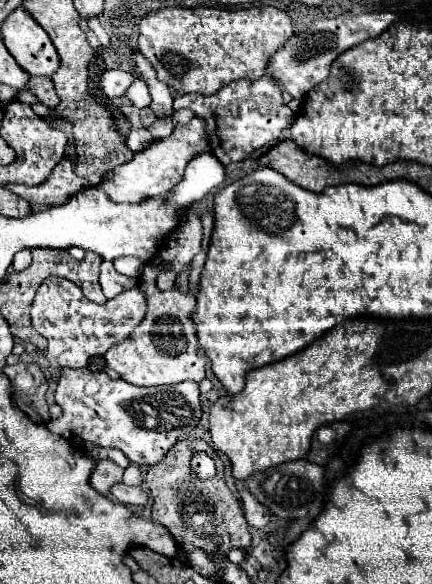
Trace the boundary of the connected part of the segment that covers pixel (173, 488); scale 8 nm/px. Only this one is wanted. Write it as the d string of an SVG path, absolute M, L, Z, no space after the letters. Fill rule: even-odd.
M179 440L163 462L149 466L145 482L153 496L153 522L163 524L183 552L191 552L195 548L203 548L207 554L229 552L231 548L241 548L243 552L249 550L251 534L241 504L225 484L223 460L205 440ZM195 452L207 452L213 458L217 466L215 478L201 480L191 472L191 456Z

